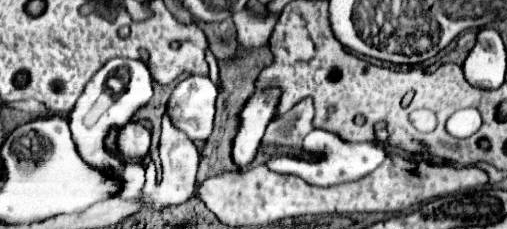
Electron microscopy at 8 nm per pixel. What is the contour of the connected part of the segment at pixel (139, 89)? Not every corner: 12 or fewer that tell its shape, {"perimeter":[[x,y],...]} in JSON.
{"perimeter":[[110,60],[70,114],[80,158],[124,182],[136,200],[142,164],[104,152],[108,128],[130,122],[152,98],[142,60]]}

